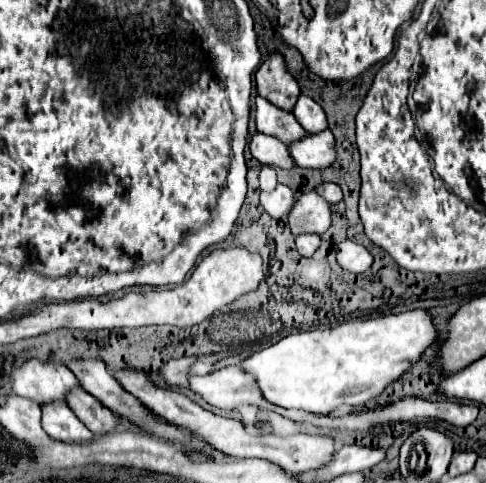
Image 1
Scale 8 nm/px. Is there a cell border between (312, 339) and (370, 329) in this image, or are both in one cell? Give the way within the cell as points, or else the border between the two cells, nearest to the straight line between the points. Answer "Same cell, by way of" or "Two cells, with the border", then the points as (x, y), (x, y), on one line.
Same cell, by way of (320, 337)

